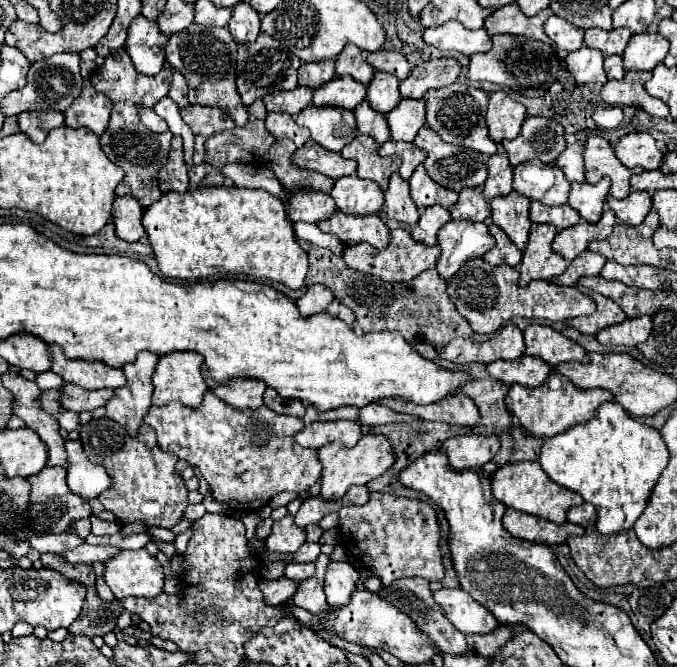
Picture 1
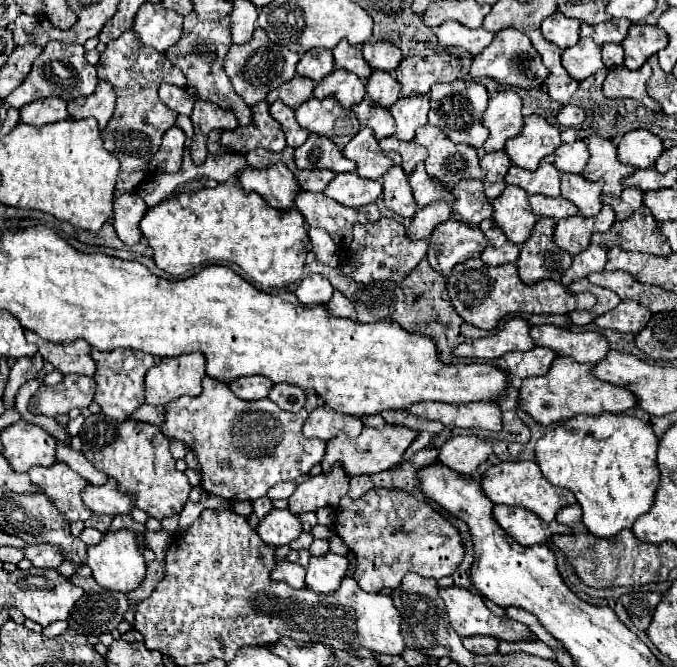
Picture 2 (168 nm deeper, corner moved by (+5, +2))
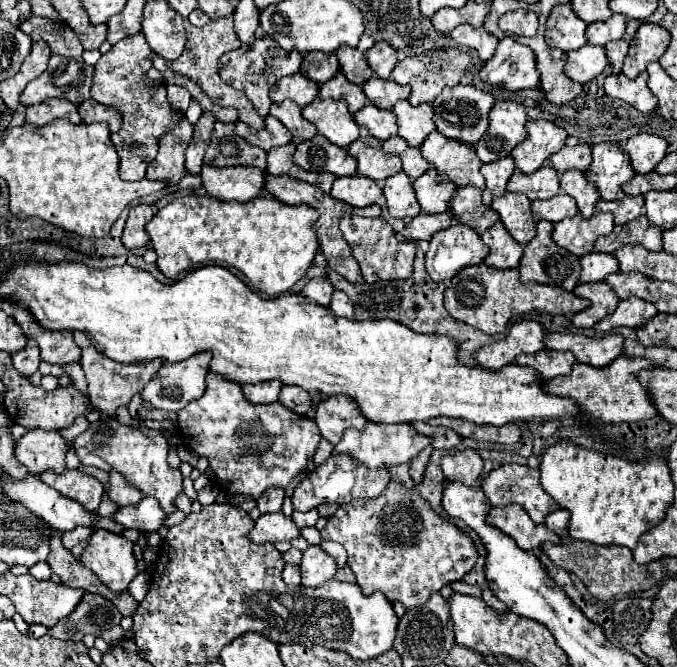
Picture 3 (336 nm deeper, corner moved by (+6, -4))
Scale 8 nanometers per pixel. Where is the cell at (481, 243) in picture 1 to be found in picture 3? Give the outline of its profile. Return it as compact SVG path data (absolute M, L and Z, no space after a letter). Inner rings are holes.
M457 223L433 235L425 253L425 269L435 281L449 281L461 269L483 263L487 253L481 237L471 227Z

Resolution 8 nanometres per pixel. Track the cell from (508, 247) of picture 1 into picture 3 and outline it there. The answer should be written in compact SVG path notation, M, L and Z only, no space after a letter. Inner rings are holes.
M499 221L493 227L489 227L481 235L483 243L491 249L485 257L485 265L493 269L515 269L519 267L519 259L523 255L523 247L507 233L505 225Z

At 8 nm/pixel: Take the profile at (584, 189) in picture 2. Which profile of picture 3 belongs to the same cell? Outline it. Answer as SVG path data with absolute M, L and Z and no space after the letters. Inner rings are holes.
M575 169L565 171L559 179L561 179L561 191L571 195L577 201L579 213L589 219L593 215L595 203L601 199L599 191L591 183L587 183L587 179L581 171L575 171Z

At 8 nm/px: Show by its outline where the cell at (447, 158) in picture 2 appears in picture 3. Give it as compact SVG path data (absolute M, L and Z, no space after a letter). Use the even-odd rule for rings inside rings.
M433 131L421 145L421 153L455 185L475 185L479 189L485 187L485 179L479 175L479 167L483 163L477 157L473 145L457 143L439 131Z

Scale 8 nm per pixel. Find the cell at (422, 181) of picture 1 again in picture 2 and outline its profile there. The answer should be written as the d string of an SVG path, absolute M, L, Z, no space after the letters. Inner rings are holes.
M420 163L420 165L414 169L414 173L408 177L408 181L410 181L410 187L412 187L412 191L414 191L414 199L416 199L418 207L426 207L428 203L438 201L438 199L442 199L442 201L446 201L446 203L450 203L450 205L454 203L454 193L452 193L452 189L440 185L440 183L434 181L432 177L428 177L426 171L424 171L424 163Z

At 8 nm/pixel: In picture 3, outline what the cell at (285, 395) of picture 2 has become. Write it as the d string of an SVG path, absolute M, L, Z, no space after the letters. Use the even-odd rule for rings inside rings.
M285 385L285 387L281 389L279 403L285 405L285 407L289 407L291 411L295 411L295 413L299 413L299 415L309 413L309 409L311 409L311 397L309 397L309 393L305 393L305 391L303 391L301 387L297 387L297 385Z

